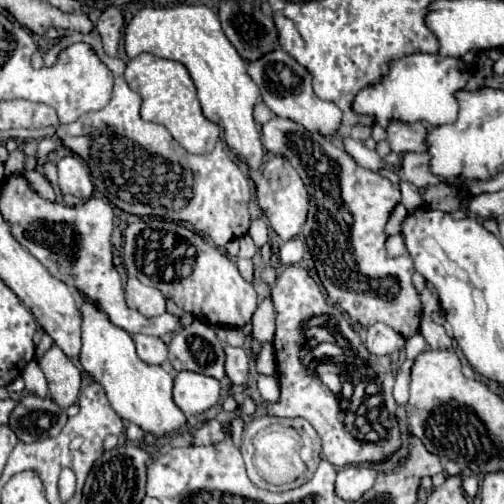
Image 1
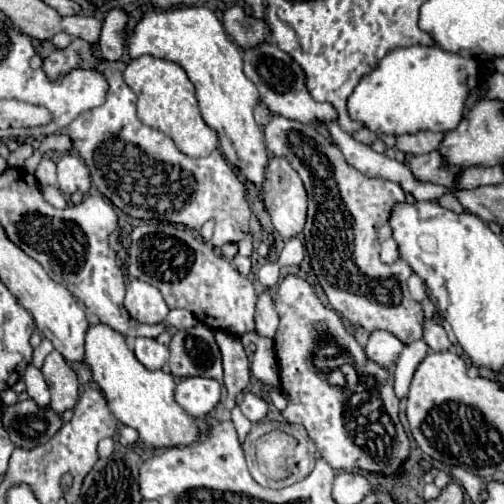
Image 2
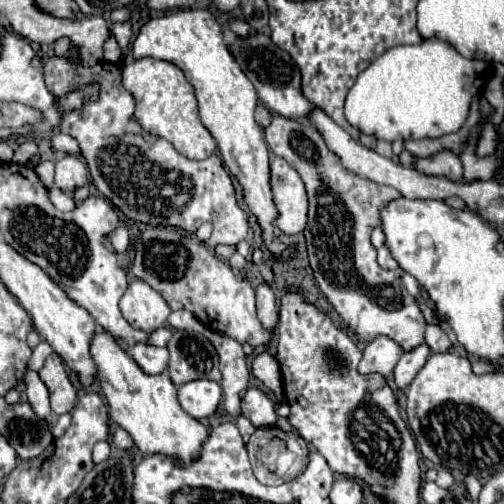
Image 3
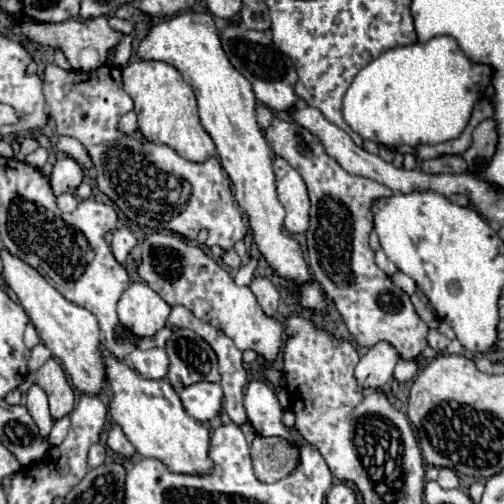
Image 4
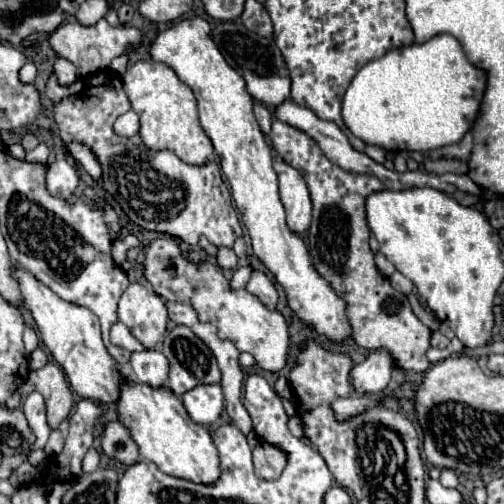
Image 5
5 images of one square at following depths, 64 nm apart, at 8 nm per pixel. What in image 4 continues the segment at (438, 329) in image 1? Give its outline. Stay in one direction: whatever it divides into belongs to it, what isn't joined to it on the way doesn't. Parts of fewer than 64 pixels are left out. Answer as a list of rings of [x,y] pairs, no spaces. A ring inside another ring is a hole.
[[[432,328],[432,330],[428,332],[428,344],[430,344],[436,352],[444,352],[444,350],[446,350],[446,346],[450,344],[450,340],[448,340],[440,330]]]

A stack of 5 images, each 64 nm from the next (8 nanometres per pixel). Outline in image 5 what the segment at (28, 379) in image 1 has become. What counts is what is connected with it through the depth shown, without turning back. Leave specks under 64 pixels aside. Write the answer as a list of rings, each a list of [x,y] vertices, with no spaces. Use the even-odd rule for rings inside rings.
[[[40,392],[28,394],[26,402],[22,404],[22,410],[24,410],[24,414],[30,422],[30,428],[38,436],[36,444],[32,448],[44,448],[48,434],[50,434],[50,428],[48,428],[48,422],[46,422],[46,412],[44,412],[44,396],[40,396]]]

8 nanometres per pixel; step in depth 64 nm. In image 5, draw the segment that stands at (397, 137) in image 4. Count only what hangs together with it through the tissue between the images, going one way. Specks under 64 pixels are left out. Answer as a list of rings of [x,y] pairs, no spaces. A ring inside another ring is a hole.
[[[438,34],[424,44],[410,44],[386,52],[382,58],[368,62],[348,86],[342,100],[342,118],[354,136],[366,144],[380,146],[384,150],[434,150],[446,144],[460,142],[462,136],[474,124],[482,96],[486,90],[486,72],[470,64],[460,48],[458,40],[450,34]]]

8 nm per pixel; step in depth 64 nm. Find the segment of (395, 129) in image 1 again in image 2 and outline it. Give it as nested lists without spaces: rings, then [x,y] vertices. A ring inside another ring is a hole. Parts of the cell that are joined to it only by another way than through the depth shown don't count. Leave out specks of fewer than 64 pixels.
[[[416,132],[416,134],[400,134],[396,136],[396,150],[404,154],[426,154],[438,148],[442,136],[436,132]]]

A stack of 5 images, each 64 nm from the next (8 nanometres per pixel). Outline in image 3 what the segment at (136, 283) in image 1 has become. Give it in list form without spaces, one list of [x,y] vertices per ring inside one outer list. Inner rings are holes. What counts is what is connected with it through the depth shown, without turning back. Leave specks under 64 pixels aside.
[[[134,280],[120,300],[122,316],[140,330],[152,332],[166,324],[170,308],[164,298],[144,280]]]

